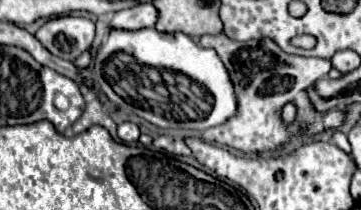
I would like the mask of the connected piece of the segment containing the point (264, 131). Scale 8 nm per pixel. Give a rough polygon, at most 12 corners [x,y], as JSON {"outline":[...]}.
{"outline":[[201,36],[233,80],[237,112],[201,132],[245,154],[337,130],[345,108],[317,112],[307,88],[331,62],[273,40]]}

